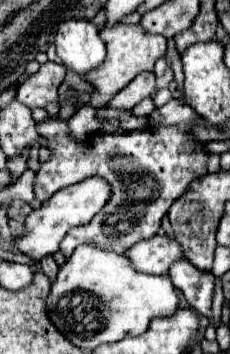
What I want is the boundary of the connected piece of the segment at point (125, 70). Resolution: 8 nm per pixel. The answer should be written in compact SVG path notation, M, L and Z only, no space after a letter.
M119 24L115 28L103 28L101 40L107 46L107 56L103 66L95 70L95 74L91 74L91 84L97 90L97 94L91 96L93 108L103 108L109 102L109 98L121 88L125 88L139 72L153 72L155 60L165 56L165 46L167 46L165 36L147 34L141 24Z

